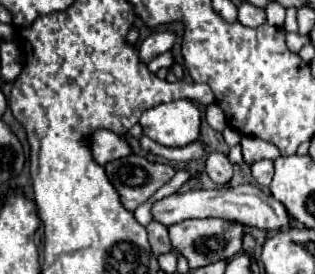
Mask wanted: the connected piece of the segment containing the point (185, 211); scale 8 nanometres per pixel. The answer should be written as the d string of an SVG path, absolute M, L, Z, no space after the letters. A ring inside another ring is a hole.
M242 184L236 188L222 188L222 190L192 190L186 194L172 194L160 202L156 202L152 206L152 216L154 220L162 222L164 226L172 226L178 222L184 222L188 218L222 218L222 220L234 220L234 222L242 222L244 226L250 228L260 228L260 230L282 230L288 228L292 218L286 212L286 208L282 206L282 202L278 202L274 196L264 194L258 186L252 184Z

